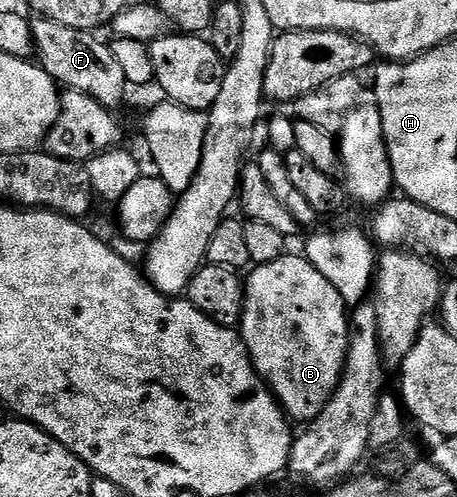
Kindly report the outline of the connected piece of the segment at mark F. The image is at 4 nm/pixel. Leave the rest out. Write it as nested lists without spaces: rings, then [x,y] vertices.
[[[37,17],[31,23],[34,54],[38,64],[64,88],[75,88],[94,96],[103,106],[116,108],[124,98],[126,83],[122,67],[114,60],[114,52],[107,41],[96,38],[91,30],[68,28],[49,18]]]

